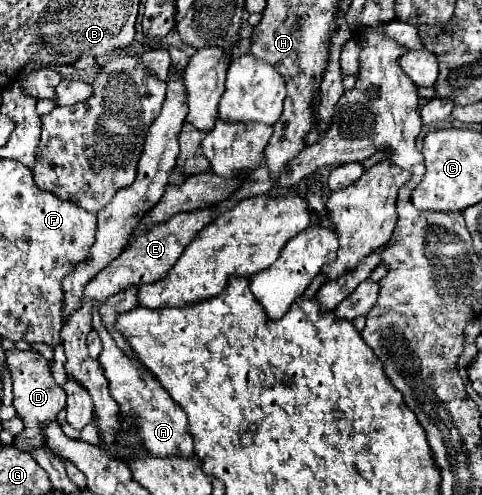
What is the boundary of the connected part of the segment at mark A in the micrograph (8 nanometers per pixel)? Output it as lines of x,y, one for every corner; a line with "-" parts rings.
93,308
93,330
99,334
101,344
103,344
99,364
101,364
101,370
103,370
105,378
109,380
111,396
119,404
121,416
137,430
137,434
141,436
147,450
151,454
159,456
159,458
161,456
171,456
171,454
177,454
177,456
193,454
193,440
191,440
191,436
187,432
187,416
185,416
185,412
177,404
173,404
173,400
165,392
165,388
157,382
157,378
139,360
133,360
131,356
127,356
115,344
111,334
101,324
97,308

